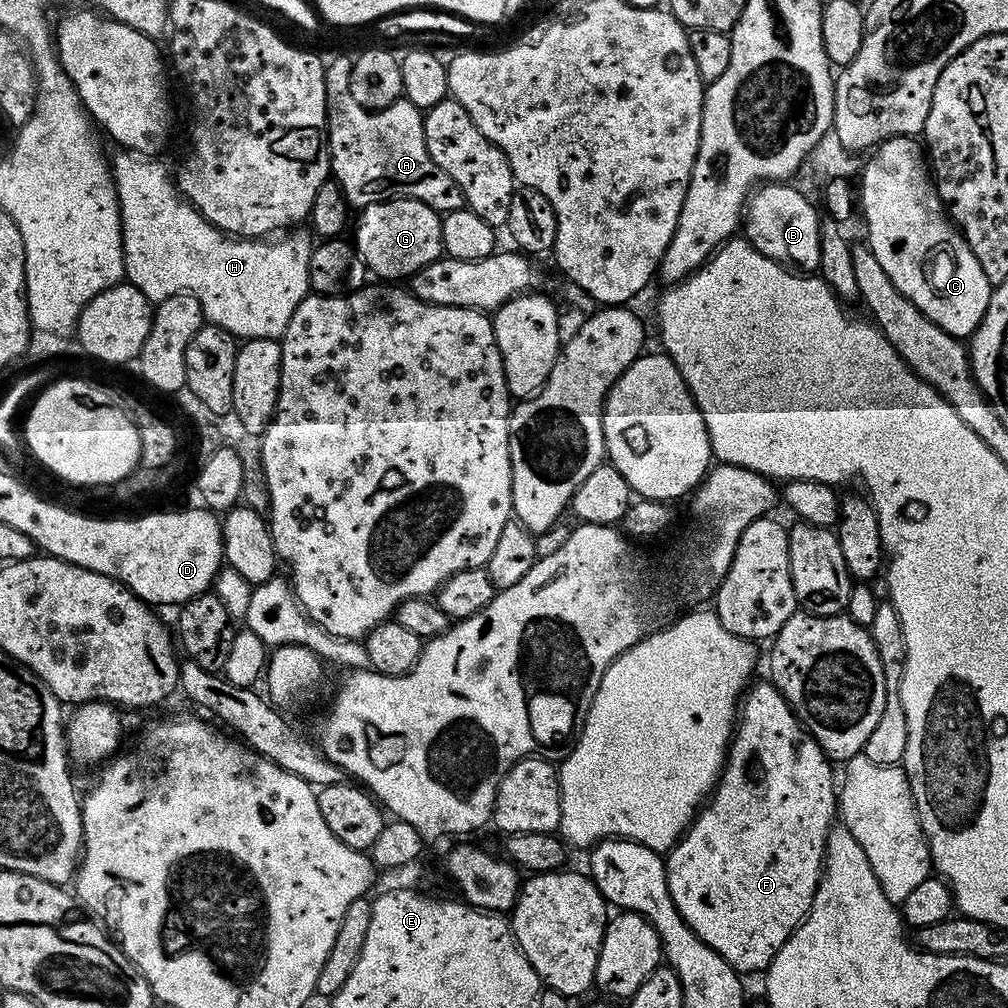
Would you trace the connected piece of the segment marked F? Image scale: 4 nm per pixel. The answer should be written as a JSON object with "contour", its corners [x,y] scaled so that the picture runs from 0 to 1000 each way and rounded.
{"contour":[[[747,678],[741,684],[736,694],[736,705],[732,710],[732,717],[728,723],[728,730],[723,743],[720,761],[714,768],[713,775],[704,793],[690,807],[689,813],[683,819],[682,825],[671,834],[666,845],[662,846],[663,878],[665,879],[665,891],[669,891],[669,899],[672,900],[676,911],[688,923],[688,927],[695,931],[696,935],[706,939],[716,948],[724,958],[733,966],[740,964],[757,965],[776,938],[784,932],[793,921],[798,910],[801,909],[808,895],[810,880],[813,878],[813,870],[817,863],[817,844],[821,838],[821,826],[825,824],[831,813],[831,770],[825,767],[826,755],[815,744],[801,722],[794,717],[794,713],[788,709],[785,700],[780,696],[769,679]]]}

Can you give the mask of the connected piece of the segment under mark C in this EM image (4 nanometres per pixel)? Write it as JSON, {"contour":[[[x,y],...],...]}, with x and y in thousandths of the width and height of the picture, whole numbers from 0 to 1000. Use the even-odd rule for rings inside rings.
{"contour":[[[888,135],[870,143],[861,157],[851,190],[861,197],[857,206],[857,218],[861,221],[859,241],[867,256],[883,272],[883,280],[919,315],[944,333],[963,334],[982,304],[986,284],[933,201],[914,140],[904,135]]]}

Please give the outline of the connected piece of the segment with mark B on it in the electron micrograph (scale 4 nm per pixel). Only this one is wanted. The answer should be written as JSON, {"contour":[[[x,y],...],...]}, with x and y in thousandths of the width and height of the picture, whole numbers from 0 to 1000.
{"contour":[[[762,181],[745,191],[736,218],[736,230],[746,245],[760,256],[785,264],[798,272],[806,272],[813,264],[814,211],[782,181]]]}

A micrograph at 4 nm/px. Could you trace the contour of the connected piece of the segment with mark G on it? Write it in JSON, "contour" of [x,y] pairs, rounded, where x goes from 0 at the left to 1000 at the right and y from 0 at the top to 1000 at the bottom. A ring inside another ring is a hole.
{"contour":[[[400,196],[395,198],[381,198],[378,202],[368,202],[367,204],[363,204],[362,206],[356,207],[354,216],[351,218],[351,226],[353,222],[353,238],[351,237],[351,245],[355,253],[359,256],[359,260],[361,261],[361,265],[365,267],[366,271],[370,275],[378,274],[378,279],[381,280],[397,280],[397,277],[407,276],[409,275],[415,268],[419,268],[419,264],[423,264],[427,260],[431,260],[432,258],[437,257],[438,251],[440,250],[440,241],[438,240],[438,230],[437,219],[438,217],[438,211],[435,211],[427,205],[426,202],[420,202],[417,198],[402,198]]]}

